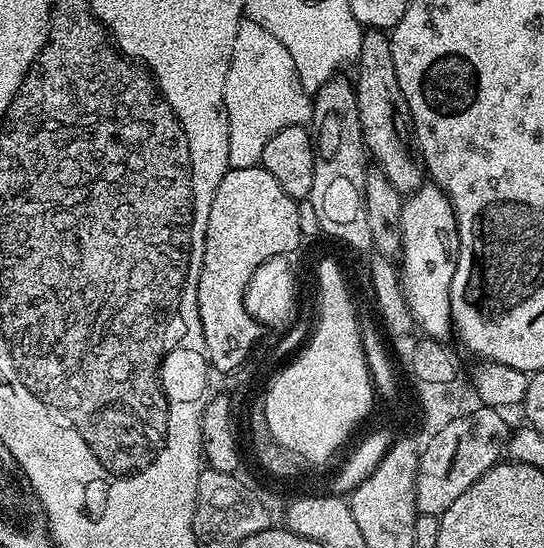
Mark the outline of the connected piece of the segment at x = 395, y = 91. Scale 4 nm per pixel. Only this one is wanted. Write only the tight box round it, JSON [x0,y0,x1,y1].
[353,30,425,194]

